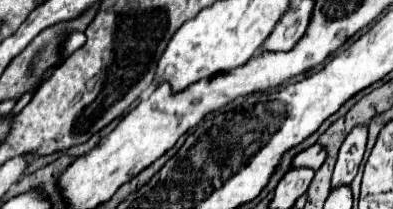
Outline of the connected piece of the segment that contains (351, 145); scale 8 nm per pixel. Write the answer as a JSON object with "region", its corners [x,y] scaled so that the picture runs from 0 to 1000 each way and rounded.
{"region":[[[908,598],[893,617],[893,636],[883,636],[852,780],[847,895],[863,876],[893,876],[903,856],[908,799],[929,732],[929,684],[934,684],[934,598]]]}

